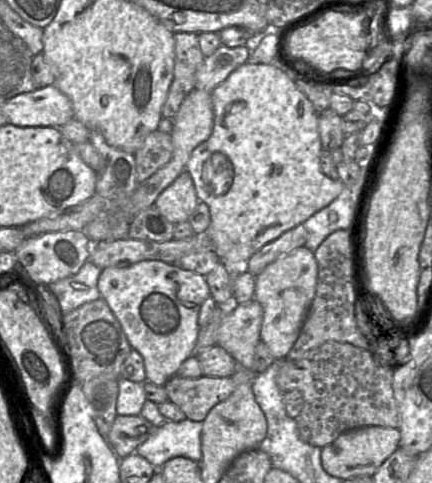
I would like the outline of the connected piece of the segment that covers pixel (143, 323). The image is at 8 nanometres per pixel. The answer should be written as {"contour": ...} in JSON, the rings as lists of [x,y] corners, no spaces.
{"contour":[[[142,260],[129,266],[102,269],[98,289],[119,320],[133,349],[143,357],[147,381],[164,386],[177,374],[182,363],[196,352],[199,334],[198,317],[203,302],[211,296],[206,276],[160,260]]]}

